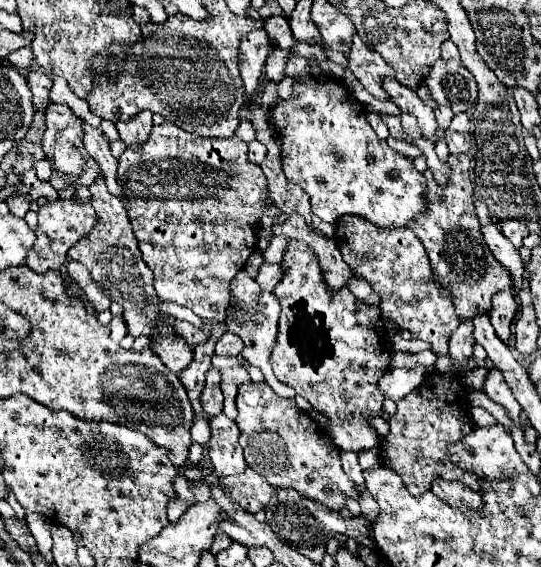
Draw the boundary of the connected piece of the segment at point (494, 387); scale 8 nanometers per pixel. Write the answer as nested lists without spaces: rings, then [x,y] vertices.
[[[496,366],[488,370],[488,376],[486,376],[486,380],[484,380],[484,392],[486,392],[494,402],[498,402],[500,406],[504,406],[506,412],[508,412],[508,416],[510,416],[516,424],[520,424],[520,412],[522,412],[522,408],[520,408],[520,404],[516,402],[516,398],[514,398],[514,394],[510,392],[510,388],[508,388],[504,376],[500,376],[500,370],[498,370]]]

